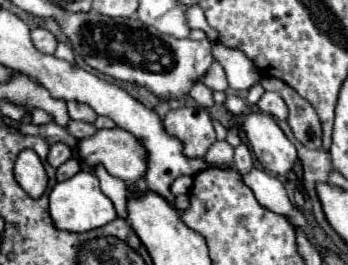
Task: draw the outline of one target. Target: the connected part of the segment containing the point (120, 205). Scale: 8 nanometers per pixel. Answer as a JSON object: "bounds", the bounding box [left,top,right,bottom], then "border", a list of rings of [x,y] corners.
{"bounds":[93,166,127,218],"border":[[[95,166],[93,170],[101,182],[101,190],[103,194],[115,204],[117,216],[125,218],[127,216],[127,186],[121,178],[115,178],[111,174],[107,174],[107,170],[103,170],[103,166]]]}

